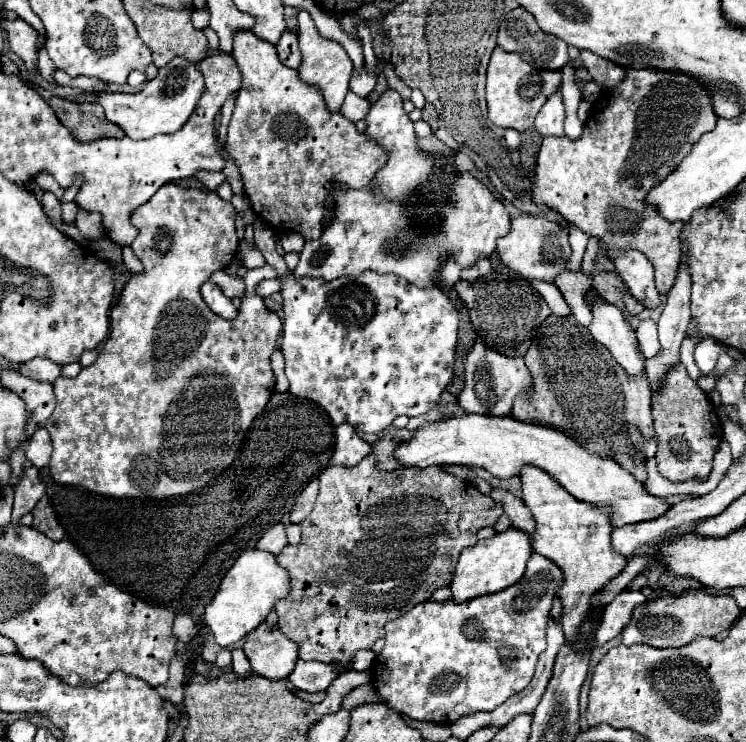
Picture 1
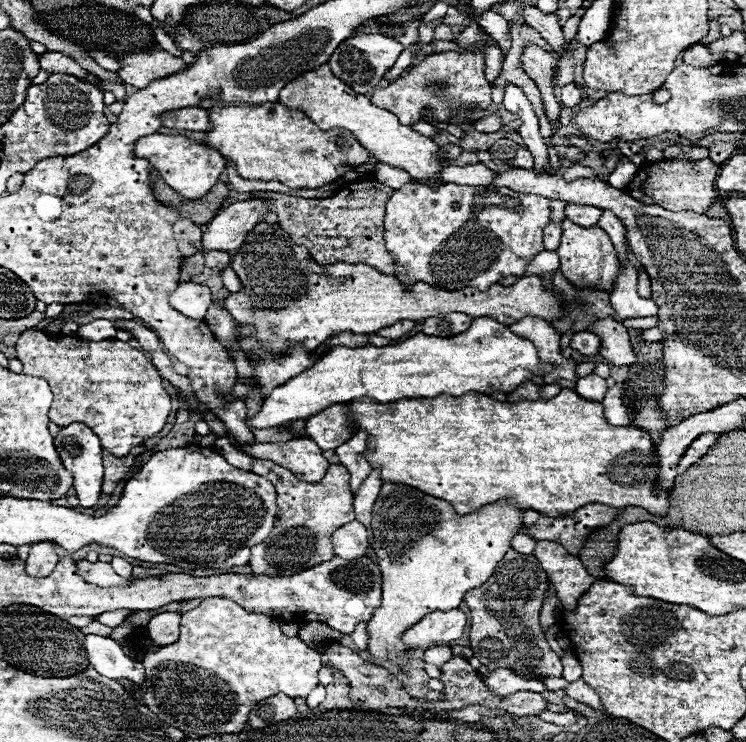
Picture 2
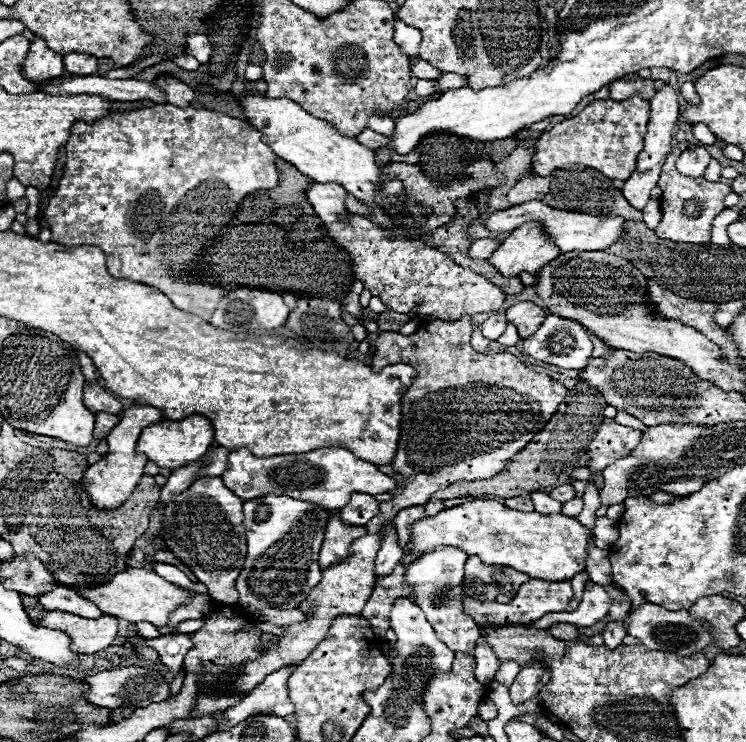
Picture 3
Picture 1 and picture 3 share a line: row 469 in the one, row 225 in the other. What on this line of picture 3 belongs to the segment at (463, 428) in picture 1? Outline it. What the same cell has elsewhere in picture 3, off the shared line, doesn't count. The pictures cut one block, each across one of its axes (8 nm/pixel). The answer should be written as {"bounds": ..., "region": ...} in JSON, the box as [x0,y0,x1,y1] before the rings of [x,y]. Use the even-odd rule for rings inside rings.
{"bounds":[484,200,624,252],"region":[[[530,200],[524,202],[520,206],[512,206],[506,210],[496,210],[492,212],[484,226],[490,232],[512,232],[516,228],[520,228],[526,222],[540,222],[542,230],[546,232],[546,236],[560,248],[560,252],[594,252],[594,250],[604,250],[608,246],[612,246],[614,242],[620,240],[622,232],[624,232],[624,220],[622,218],[606,218],[606,216],[590,216],[590,214],[578,214],[578,212],[566,212],[566,210],[556,210],[540,200]]]}

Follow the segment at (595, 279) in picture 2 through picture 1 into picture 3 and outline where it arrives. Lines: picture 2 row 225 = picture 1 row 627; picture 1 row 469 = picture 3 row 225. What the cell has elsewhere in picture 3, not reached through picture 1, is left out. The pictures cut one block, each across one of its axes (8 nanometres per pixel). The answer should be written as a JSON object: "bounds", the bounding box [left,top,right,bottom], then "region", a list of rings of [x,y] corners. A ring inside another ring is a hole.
{"bounds":[488,224,560,278],"region":[[[524,224],[516,228],[488,258],[488,262],[506,278],[516,278],[520,272],[536,274],[548,262],[560,256],[560,250],[544,236],[540,224]]]}

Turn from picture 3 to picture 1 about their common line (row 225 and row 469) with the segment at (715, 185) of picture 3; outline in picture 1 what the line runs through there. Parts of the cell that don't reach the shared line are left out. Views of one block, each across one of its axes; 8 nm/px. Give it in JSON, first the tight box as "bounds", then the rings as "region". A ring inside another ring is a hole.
{"bounds":[652,364,722,482],"region":[[[676,364],[674,368],[670,368],[670,372],[666,374],[666,380],[664,380],[662,394],[652,400],[652,420],[654,420],[656,438],[658,438],[656,460],[658,460],[660,474],[664,478],[668,478],[670,482],[684,482],[684,480],[692,480],[692,478],[706,480],[708,474],[712,472],[714,454],[722,442],[722,422],[716,416],[716,410],[710,404],[710,400],[706,398],[706,394],[696,386],[696,382],[688,376],[688,372],[682,364]]]}

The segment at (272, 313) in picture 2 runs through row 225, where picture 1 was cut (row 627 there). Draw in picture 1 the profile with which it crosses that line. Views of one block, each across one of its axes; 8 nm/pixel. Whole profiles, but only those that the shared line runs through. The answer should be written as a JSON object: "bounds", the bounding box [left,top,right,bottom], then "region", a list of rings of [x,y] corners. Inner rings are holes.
{"bounds":[244,622,298,680],"region":[[[264,622],[246,636],[244,654],[248,656],[256,674],[278,680],[286,678],[294,670],[298,660],[298,646],[278,628],[270,628],[270,624]]]}

